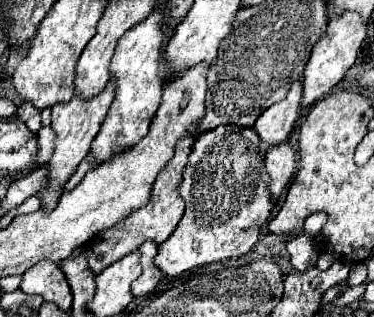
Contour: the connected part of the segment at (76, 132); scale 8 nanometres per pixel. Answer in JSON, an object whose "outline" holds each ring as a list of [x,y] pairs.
{"outline":[[[107,82],[107,88],[99,96],[95,96],[95,100],[91,100],[91,104],[79,104],[79,100],[73,98],[67,104],[57,104],[55,108],[51,108],[51,128],[55,130],[55,148],[53,148],[53,156],[49,160],[49,182],[43,190],[39,190],[41,210],[51,212],[55,208],[55,204],[59,202],[59,198],[63,194],[63,186],[73,176],[79,162],[87,156],[91,142],[101,128],[103,116],[107,114],[107,108],[111,106],[111,100],[113,100],[111,82]]]}

